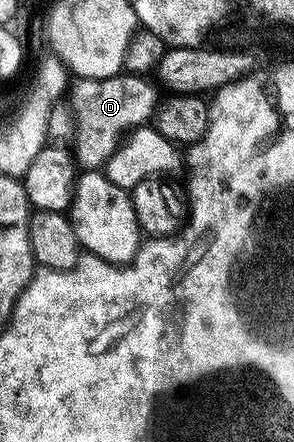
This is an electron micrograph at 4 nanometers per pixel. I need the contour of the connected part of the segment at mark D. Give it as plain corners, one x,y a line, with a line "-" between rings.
117,75
106,79
86,77
71,86
72,109
76,112
74,157
81,170
99,170
133,130
147,126
155,118
157,86
147,80
149,78
144,75

